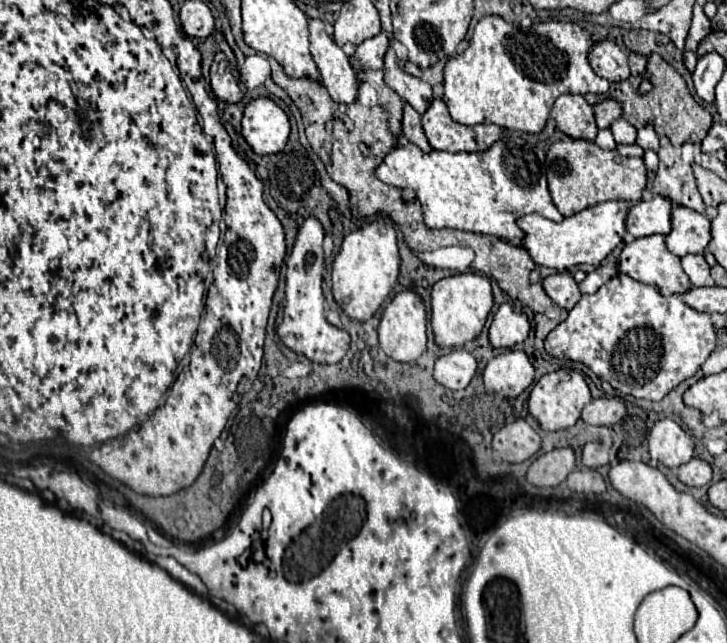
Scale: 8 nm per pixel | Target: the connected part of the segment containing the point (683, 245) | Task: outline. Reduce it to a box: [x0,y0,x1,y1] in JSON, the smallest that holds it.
[664,205,710,257]

